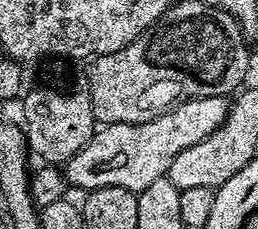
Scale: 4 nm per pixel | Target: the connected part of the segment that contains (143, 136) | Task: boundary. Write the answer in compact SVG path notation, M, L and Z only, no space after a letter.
M188 97L185 101L180 101L178 105L172 106L170 110L160 112L153 120L143 121L141 124L109 124L100 126L89 143L85 145L71 159L66 162L63 174L67 183L72 188L83 189L91 192L101 187L123 186L127 190L138 193L149 187L159 177L166 176L166 173L173 165L173 160L185 147L193 147L193 143L201 143L201 139L209 139L221 123L225 123L229 101L227 97Z

